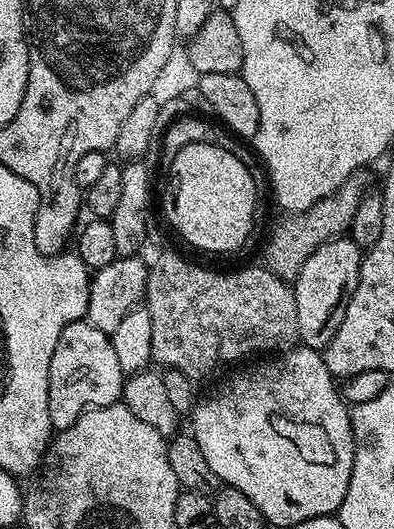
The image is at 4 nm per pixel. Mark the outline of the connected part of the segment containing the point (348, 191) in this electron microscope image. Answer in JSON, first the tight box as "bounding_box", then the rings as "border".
{"bounding_box":[264,174,367,282],"border":[[[361,174],[350,176],[347,182],[343,182],[343,186],[339,186],[339,190],[335,190],[315,206],[305,212],[286,215],[286,220],[279,221],[269,236],[269,245],[265,248],[264,267],[274,272],[280,280],[292,282],[297,279],[303,262],[307,262],[307,258],[315,254],[318,246],[337,236],[346,235],[351,226],[351,218],[355,218],[355,210],[367,191],[363,177]]]}

